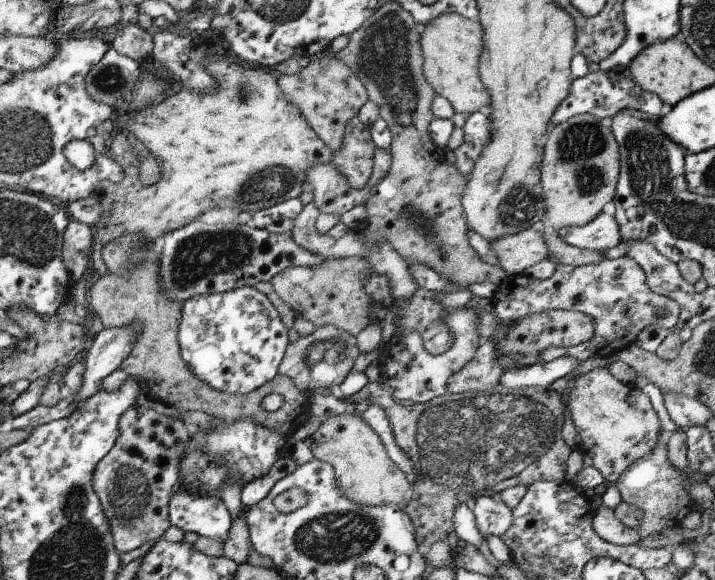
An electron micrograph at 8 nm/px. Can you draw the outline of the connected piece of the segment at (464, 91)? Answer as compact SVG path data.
M455 13L442 14L421 34L421 50L423 55L423 74L432 89L452 106L456 113L472 115L477 111L488 110L491 97L482 83L479 72L479 61L483 50L483 29L478 19L466 19Z

